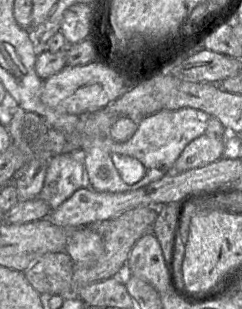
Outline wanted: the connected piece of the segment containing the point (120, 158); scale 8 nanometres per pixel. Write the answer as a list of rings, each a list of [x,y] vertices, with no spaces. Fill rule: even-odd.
[[[191,107],[161,110],[139,120],[136,132],[126,142],[116,142],[110,136],[86,140],[80,150],[83,154],[88,185],[82,187],[90,187],[98,192],[125,192],[161,179],[166,174],[172,173],[172,166],[185,147],[195,138],[205,134],[209,118],[210,116],[204,111]]]

